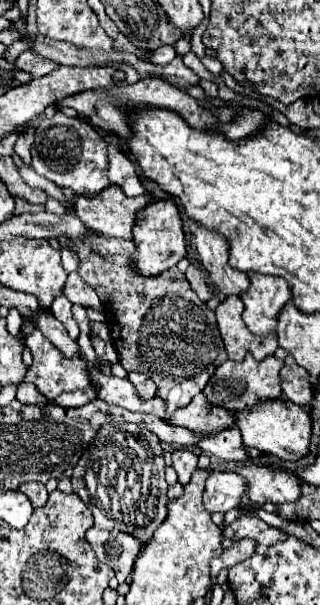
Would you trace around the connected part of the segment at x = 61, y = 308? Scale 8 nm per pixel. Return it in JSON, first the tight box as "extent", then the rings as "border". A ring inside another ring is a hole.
{"extent":[51,296,79,340],"border":[[[59,296],[59,298],[55,298],[55,302],[51,304],[51,314],[67,328],[67,332],[69,332],[69,336],[73,338],[73,340],[77,340],[79,338],[79,326],[77,326],[77,322],[73,320],[73,314],[71,314],[71,302],[65,298],[65,296]]]}

